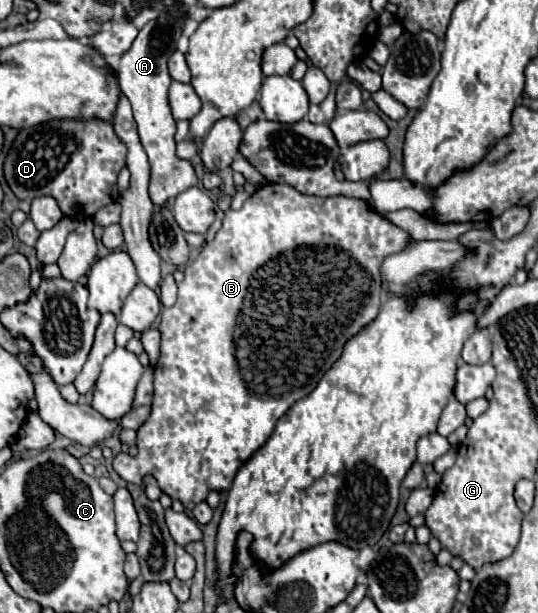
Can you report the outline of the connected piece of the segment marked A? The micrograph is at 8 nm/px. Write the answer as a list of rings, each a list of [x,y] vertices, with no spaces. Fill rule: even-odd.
[[[161,20],[147,22],[139,30],[131,48],[123,52],[123,56],[119,58],[119,66],[115,70],[117,82],[133,106],[133,116],[139,126],[139,138],[149,156],[151,164],[149,198],[157,206],[163,206],[169,196],[177,196],[183,190],[199,184],[191,162],[179,160],[175,156],[175,140],[173,140],[175,120],[171,116],[171,108],[167,102],[167,90],[171,84],[171,76],[167,72],[167,60],[177,50],[179,36],[181,36],[179,24],[161,22]]]

